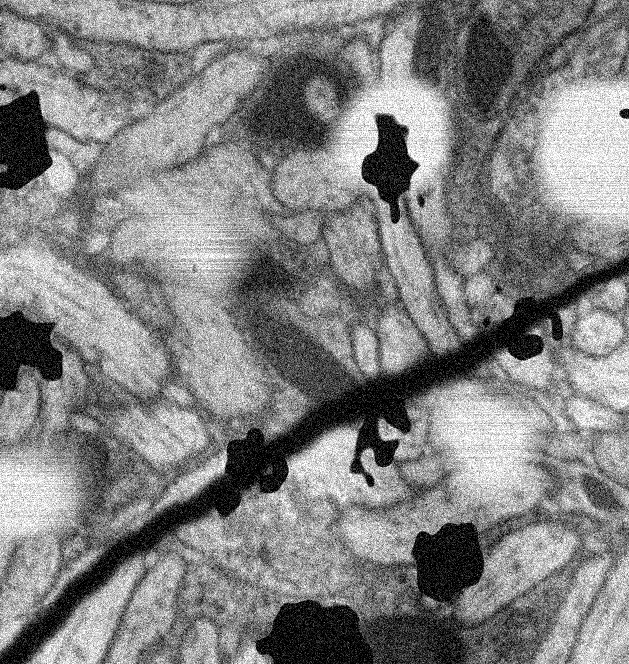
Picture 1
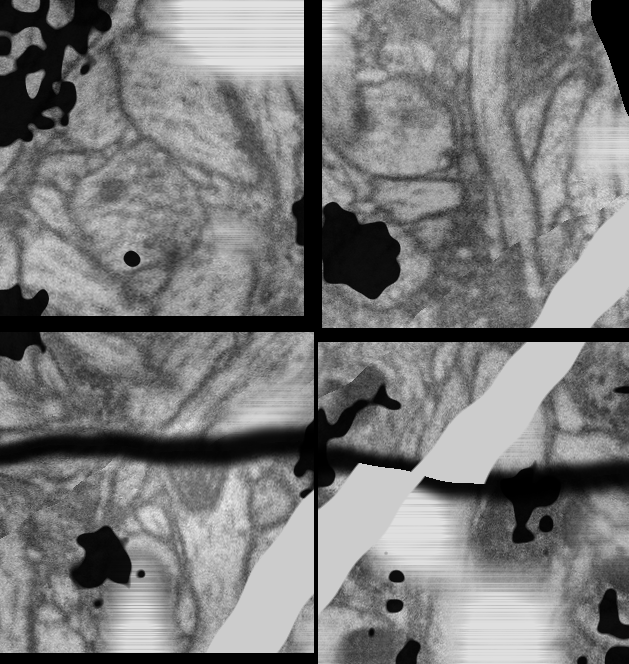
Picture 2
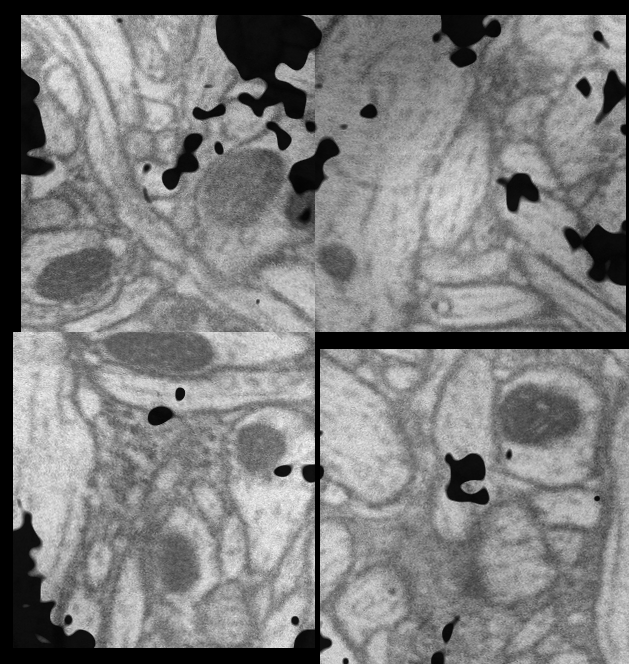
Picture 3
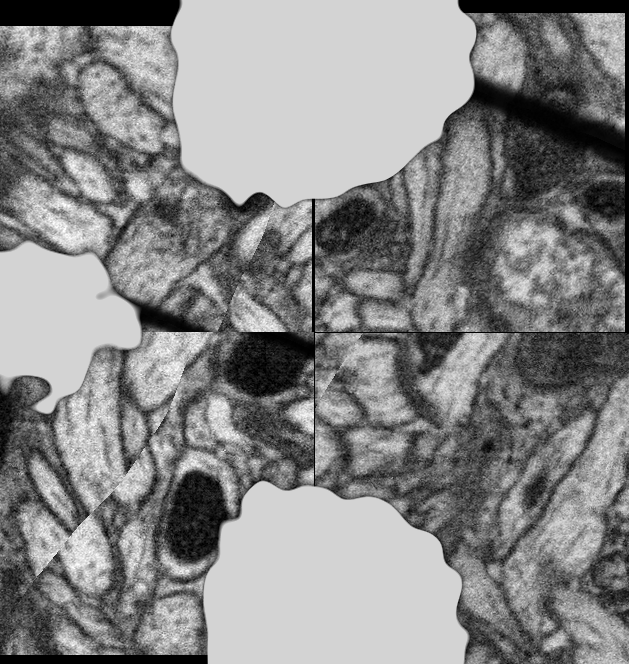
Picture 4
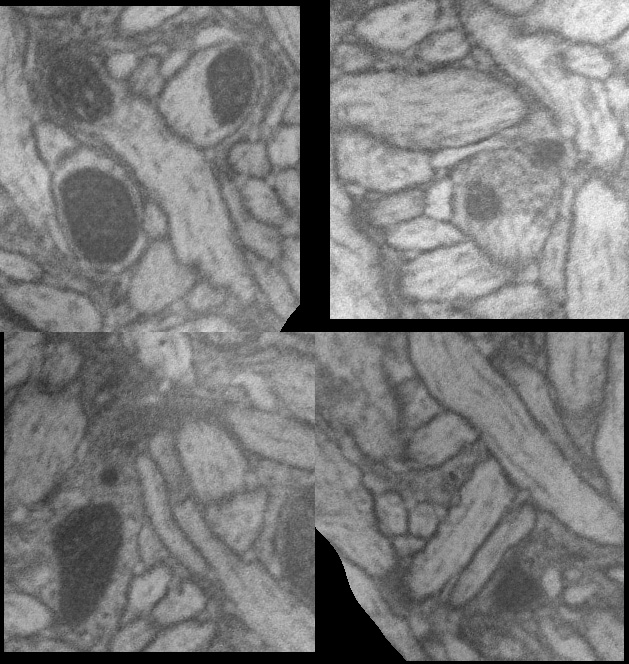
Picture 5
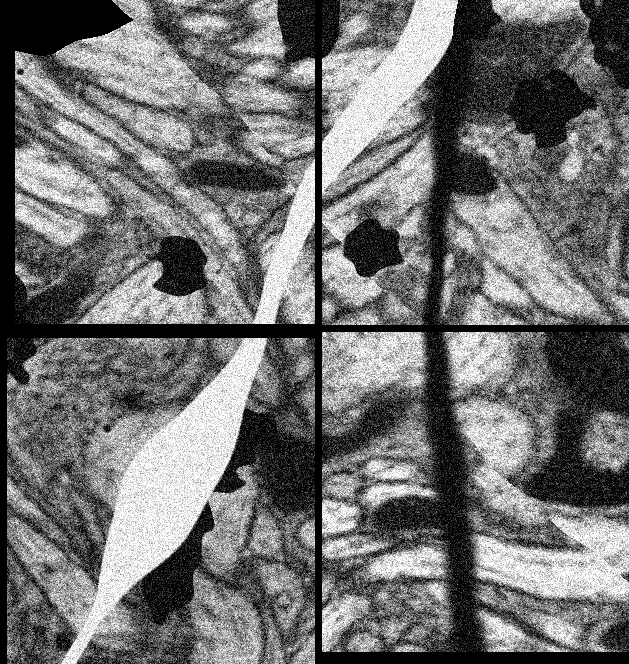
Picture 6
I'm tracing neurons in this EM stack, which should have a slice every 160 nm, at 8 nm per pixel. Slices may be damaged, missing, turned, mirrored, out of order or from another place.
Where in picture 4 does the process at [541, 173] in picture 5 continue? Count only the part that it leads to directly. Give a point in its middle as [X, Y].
[165, 239]

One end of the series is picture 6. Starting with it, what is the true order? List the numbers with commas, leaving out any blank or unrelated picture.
6, 1, 4, 5, 2, 3

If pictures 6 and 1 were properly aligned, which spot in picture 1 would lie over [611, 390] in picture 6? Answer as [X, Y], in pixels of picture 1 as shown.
[276, 88]

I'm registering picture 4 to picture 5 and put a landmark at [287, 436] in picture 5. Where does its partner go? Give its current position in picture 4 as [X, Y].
[583, 72]

